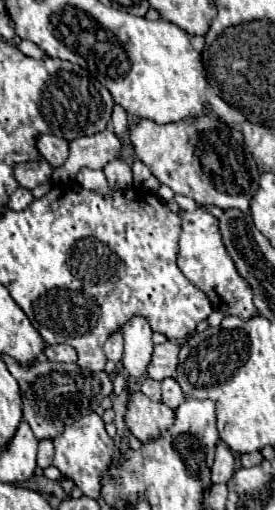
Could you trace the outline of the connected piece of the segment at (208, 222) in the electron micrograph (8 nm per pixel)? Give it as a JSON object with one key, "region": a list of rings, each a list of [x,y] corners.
{"region":[[[198,208],[194,212],[180,212],[182,218],[182,236],[180,236],[180,252],[178,252],[178,266],[184,272],[184,276],[206,296],[210,298],[214,310],[220,310],[226,316],[256,316],[256,308],[252,302],[250,286],[238,276],[234,262],[230,260],[222,236],[218,232],[218,220],[208,214],[204,208]]]}

